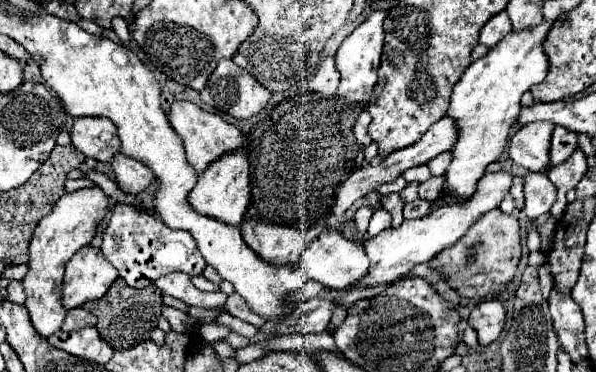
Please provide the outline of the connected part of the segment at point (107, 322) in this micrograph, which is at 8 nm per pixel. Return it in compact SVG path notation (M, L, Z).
M117 278L101 300L87 302L87 304L83 304L83 308L97 316L97 320L99 320L97 330L103 336L103 340L113 350L125 350L133 344L149 340L151 330L157 328L157 320L159 320L159 314L163 308L163 294L155 284L151 284L143 290L137 290L137 288L129 288L121 278Z

